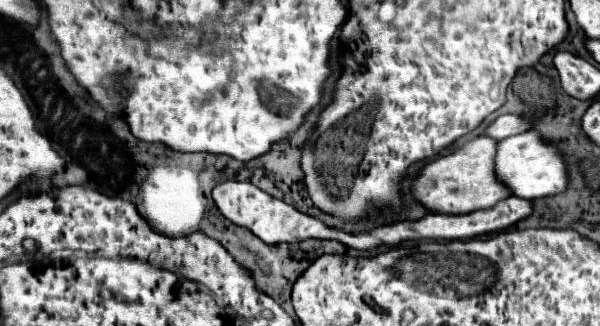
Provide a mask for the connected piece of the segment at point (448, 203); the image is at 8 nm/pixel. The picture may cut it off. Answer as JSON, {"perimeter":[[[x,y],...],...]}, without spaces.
{"perimeter":[[[482,135],[472,139],[464,147],[438,157],[430,165],[426,165],[418,175],[414,183],[414,195],[428,209],[452,215],[464,215],[478,209],[494,207],[498,201],[512,195],[506,185],[500,185],[500,181],[496,181],[496,145],[498,141],[492,141],[492,137]]]}

